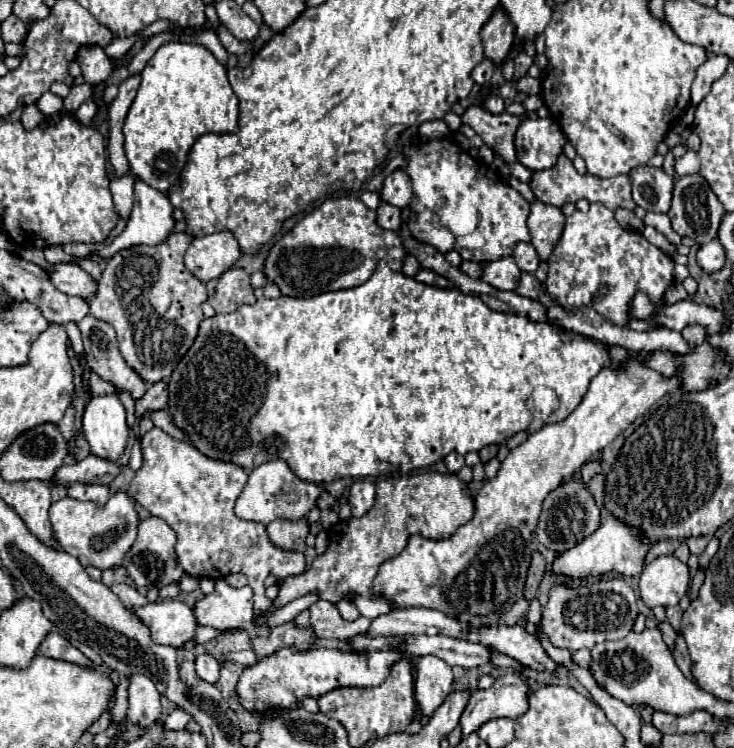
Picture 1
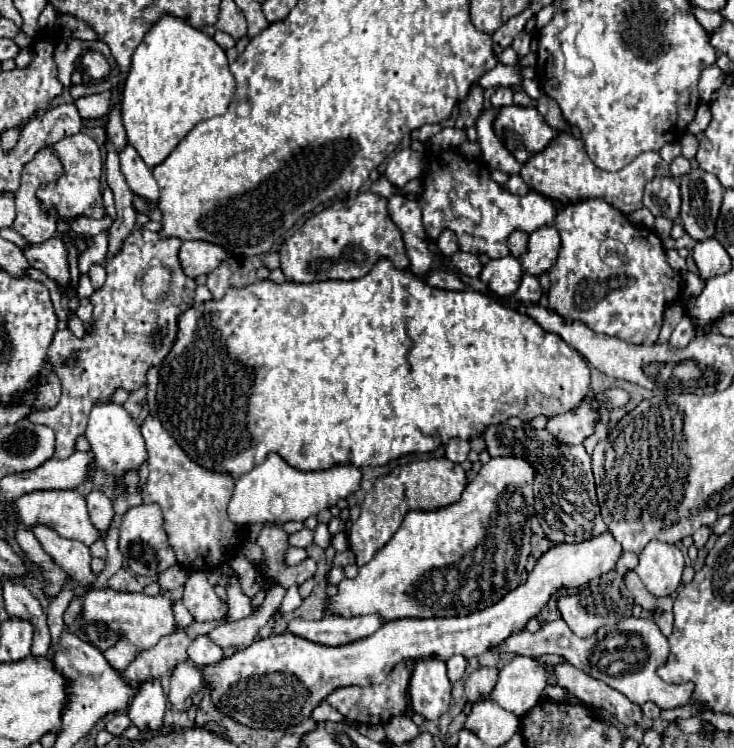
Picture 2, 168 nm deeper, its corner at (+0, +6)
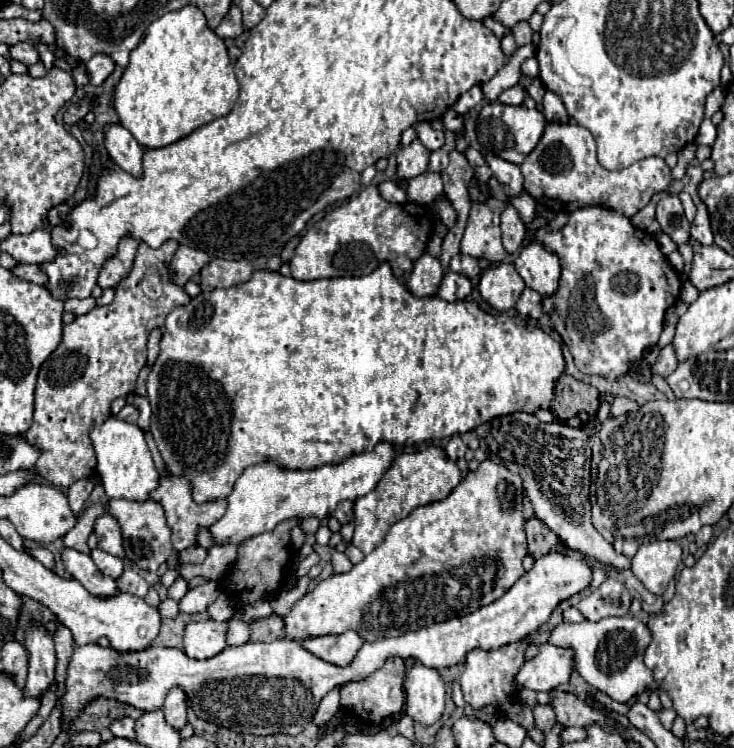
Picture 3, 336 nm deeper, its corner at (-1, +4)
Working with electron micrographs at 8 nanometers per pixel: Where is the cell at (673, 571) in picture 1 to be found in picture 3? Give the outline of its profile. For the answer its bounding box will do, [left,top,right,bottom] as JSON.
[631,541,681,595]

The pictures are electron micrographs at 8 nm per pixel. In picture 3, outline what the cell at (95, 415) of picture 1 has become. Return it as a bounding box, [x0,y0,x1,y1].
[91,415,159,501]

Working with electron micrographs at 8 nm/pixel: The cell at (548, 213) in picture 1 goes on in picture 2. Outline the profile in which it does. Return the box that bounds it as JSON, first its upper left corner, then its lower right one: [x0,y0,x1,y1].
[518,227,560,277]

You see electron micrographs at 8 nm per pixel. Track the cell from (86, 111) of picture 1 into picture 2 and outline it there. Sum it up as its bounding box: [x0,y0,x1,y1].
[76,93,110,119]

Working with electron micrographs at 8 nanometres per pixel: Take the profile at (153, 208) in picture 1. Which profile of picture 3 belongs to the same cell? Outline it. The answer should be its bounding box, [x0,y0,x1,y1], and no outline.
[105,125,143,177]

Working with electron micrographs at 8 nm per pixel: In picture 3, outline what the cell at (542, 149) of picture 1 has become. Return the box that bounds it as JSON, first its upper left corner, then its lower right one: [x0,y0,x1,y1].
[477,103,545,165]

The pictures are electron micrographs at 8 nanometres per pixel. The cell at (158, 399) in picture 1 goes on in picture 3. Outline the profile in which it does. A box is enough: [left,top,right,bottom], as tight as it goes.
[117,403,139,423]

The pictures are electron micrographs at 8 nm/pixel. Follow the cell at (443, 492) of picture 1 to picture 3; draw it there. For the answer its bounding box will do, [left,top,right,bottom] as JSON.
[351,447,461,555]

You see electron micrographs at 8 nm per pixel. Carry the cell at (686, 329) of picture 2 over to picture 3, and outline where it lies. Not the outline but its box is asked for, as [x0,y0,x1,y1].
[653,343,679,377]

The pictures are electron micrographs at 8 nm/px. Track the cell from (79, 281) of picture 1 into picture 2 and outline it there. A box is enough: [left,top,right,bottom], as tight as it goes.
[22,237,70,285]

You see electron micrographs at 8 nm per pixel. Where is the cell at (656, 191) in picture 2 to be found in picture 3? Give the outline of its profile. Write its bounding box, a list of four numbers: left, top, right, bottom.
[657,191,693,279]

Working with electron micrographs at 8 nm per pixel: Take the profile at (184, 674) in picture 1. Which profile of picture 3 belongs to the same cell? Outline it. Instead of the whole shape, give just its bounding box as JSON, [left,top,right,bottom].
[163,687,187,729]

